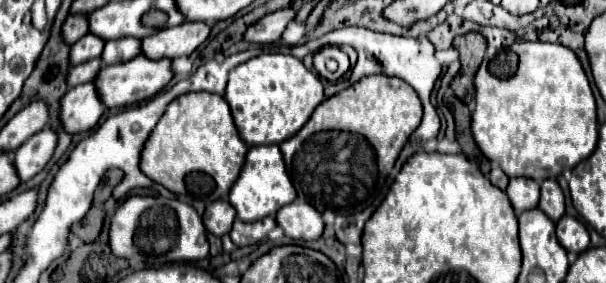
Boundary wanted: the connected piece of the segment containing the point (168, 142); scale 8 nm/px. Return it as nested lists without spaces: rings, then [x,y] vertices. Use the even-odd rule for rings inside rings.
[[[186,93],[176,97],[160,117],[140,159],[142,171],[178,197],[192,197],[204,203],[226,199],[238,179],[248,145],[240,139],[230,107],[224,97],[210,93]]]

